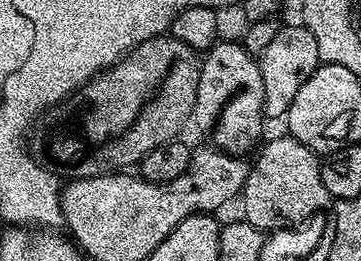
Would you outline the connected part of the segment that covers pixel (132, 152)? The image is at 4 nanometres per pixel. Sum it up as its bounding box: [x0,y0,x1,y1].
[31,34,201,180]

